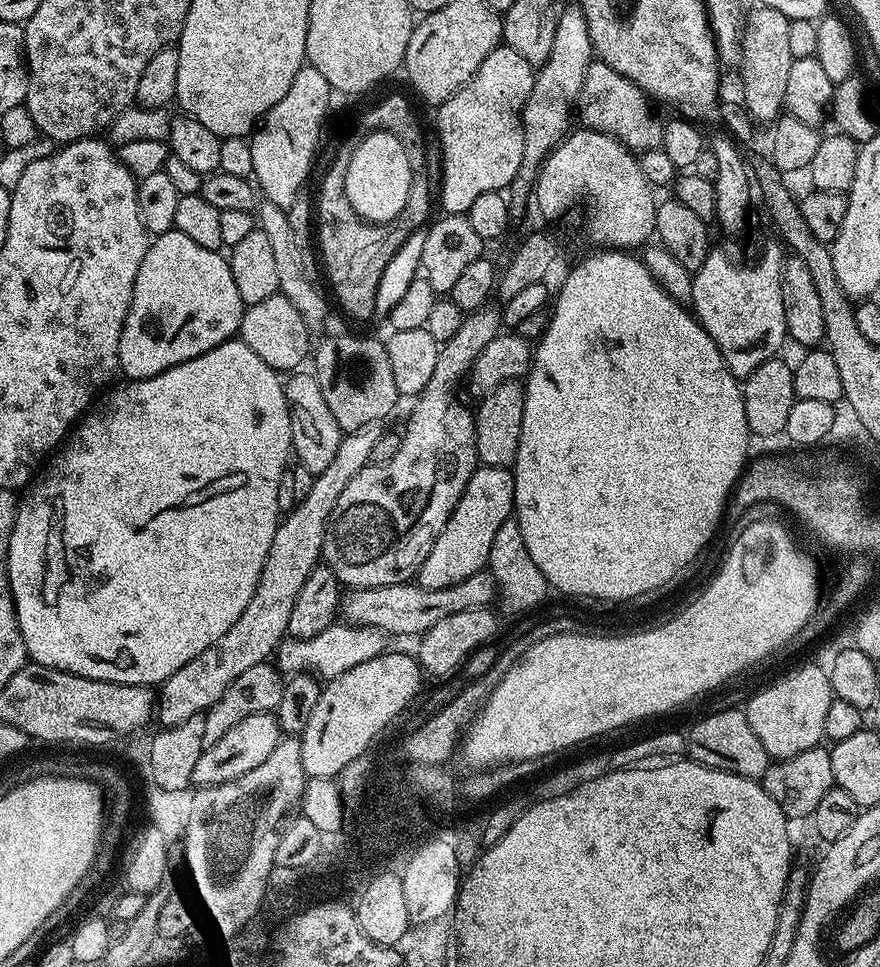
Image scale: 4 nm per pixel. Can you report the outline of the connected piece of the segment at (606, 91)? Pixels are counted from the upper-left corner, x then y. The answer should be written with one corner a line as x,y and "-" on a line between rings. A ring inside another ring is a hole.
593,59
586,70
586,82
582,82
578,101
578,120
585,128
593,128
607,136
612,136
620,144
631,148
633,153
650,152
660,147
665,121
656,117
653,101
630,78
618,74
618,70
605,64
603,60

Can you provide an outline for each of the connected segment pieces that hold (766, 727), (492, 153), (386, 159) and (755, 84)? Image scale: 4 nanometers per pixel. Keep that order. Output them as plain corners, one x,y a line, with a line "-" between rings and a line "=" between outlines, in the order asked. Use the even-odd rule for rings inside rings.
808,664
749,698
746,711
750,730
758,734
758,742
762,742
769,757
776,760
794,758
794,754
815,748
824,740
826,710
830,710
832,699
832,684
828,681
827,671
=
507,46
496,48
490,54
486,54
486,62
482,62
482,66
478,66
478,70
474,74
474,78
470,78
470,82
466,82
456,93
446,101
445,104
439,105
435,109
436,112
436,128
440,131
440,148
444,151
444,185
438,188
438,204
444,207
443,211
448,214
464,214
467,213
468,207
478,199
478,194
490,194
491,192
499,192
507,189
514,177
518,174
518,170
522,166
522,146
524,145
524,127
522,126
522,110
526,98
532,89
532,78
534,75
534,66
530,62
526,62
526,58
522,58
522,54
517,54
514,50
510,50
=
387,131
371,132
361,140
350,158
350,166
346,166
345,184
346,198
361,218
370,221
371,224
387,225
398,213
404,211
412,189
412,167
408,153
406,145
=
757,6
749,16
747,13
743,21
738,69
740,68
740,84
744,87
742,103
753,121
772,122
785,111
786,81
793,61
788,22
786,14
763,6

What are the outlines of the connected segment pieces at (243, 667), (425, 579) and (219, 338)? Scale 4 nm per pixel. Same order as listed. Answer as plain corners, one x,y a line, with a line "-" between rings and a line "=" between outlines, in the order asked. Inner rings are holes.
383,420
366,422
358,430
341,435
338,451
330,461
326,470
314,475
314,486
310,486
310,494
298,501
295,508
281,519
276,527
274,542
270,542
270,554
266,554
266,566
262,566
262,574
258,578
258,586
254,590
254,598
250,598
246,610
242,610
242,618
218,638
218,642
207,648
201,656
186,662
182,670
174,670
170,678
166,678
158,688
158,703
154,709
155,719
161,720
165,729
176,728
186,718
194,718
208,711
226,694
230,682
240,677
250,666
265,663
280,647
290,626
290,613
294,610
294,602
298,602
298,594
302,586
306,586
306,578
321,563
324,554
324,535
328,529
328,519
338,506
338,498
342,490
354,474
368,467
368,455
374,450
374,442
382,438
386,431
=
477,467
470,482
466,482
466,490
462,490
462,498
458,498
458,506
454,506
446,526
442,526
442,534
438,534
430,554
426,554
426,562
422,562
418,573
420,587
454,586
454,582
462,582
462,578
470,578
470,574
485,571
494,534
498,534
498,526
513,515
515,481
509,469
=
178,231
163,232
149,243
146,250
146,258
142,258
142,266
138,266
138,278
134,278
134,294
130,302
130,310
126,314
126,322
122,326
122,338
118,342
119,371
125,372
128,380
145,380
151,376
157,376
165,372
167,368
178,366
182,362
190,362
218,346
222,342
233,339
239,333
240,323
244,317
245,304
242,302
242,294
238,294
238,285
234,282
234,274
230,270
227,259
220,252
206,250
206,246
198,246
186,234

